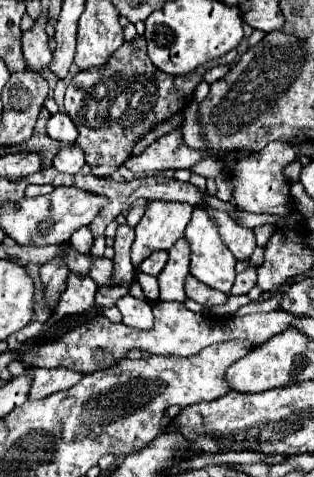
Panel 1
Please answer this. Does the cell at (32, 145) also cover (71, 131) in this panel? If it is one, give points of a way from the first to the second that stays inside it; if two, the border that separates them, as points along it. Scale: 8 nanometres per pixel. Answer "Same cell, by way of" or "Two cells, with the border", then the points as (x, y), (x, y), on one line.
Two cells, with the border (50, 115), (50, 119), (48, 119), (48, 122), (46, 123), (47, 134), (53, 140), (62, 143), (62, 145)

